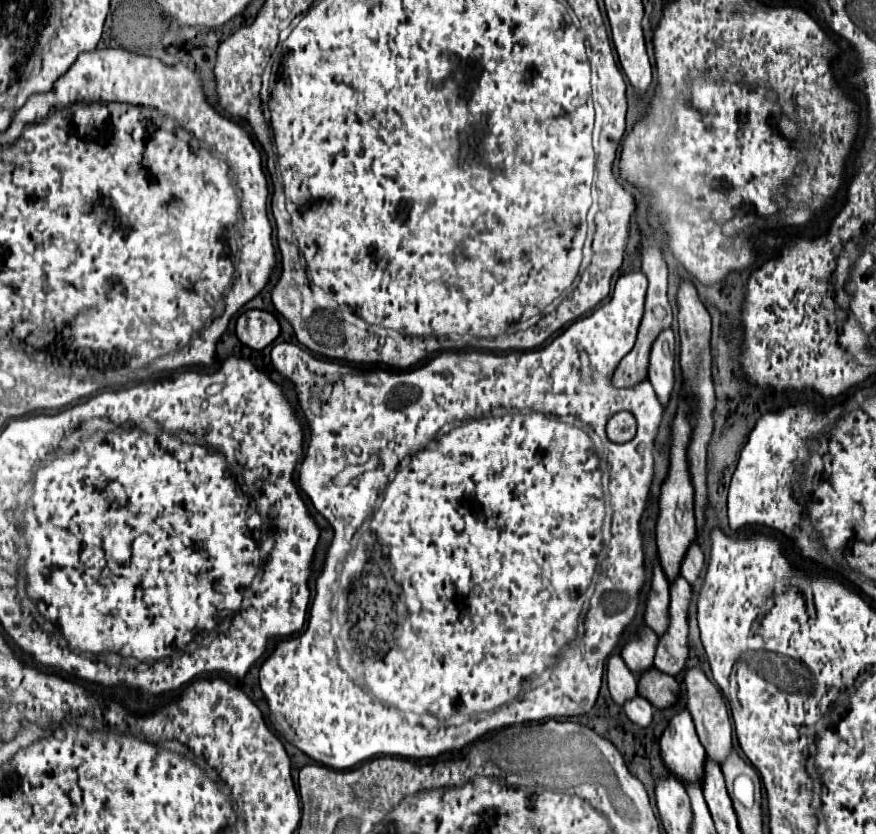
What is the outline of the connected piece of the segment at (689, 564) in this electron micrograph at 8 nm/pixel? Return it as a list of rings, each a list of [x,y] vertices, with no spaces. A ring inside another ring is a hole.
[[[694,541],[694,543],[688,547],[688,551],[686,551],[686,555],[684,555],[682,563],[680,563],[680,575],[682,575],[688,583],[694,583],[694,581],[698,579],[702,567],[704,567],[704,555],[702,555],[698,543]]]

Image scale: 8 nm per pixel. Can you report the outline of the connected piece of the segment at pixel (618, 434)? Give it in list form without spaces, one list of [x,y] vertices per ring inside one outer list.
[[[620,411],[620,413],[612,415],[606,423],[606,435],[614,443],[626,443],[634,437],[634,433],[636,433],[636,421],[626,411]]]

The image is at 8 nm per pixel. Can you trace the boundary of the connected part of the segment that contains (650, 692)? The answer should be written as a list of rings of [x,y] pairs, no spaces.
[[[650,667],[638,675],[638,693],[644,695],[658,709],[672,705],[676,701],[678,691],[680,689],[676,679],[658,671],[656,667]]]

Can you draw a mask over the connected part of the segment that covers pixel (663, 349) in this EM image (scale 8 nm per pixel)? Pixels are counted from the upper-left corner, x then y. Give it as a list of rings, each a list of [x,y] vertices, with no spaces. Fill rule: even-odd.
[[[672,329],[660,331],[650,349],[648,379],[662,405],[668,403],[674,387],[674,333]]]

